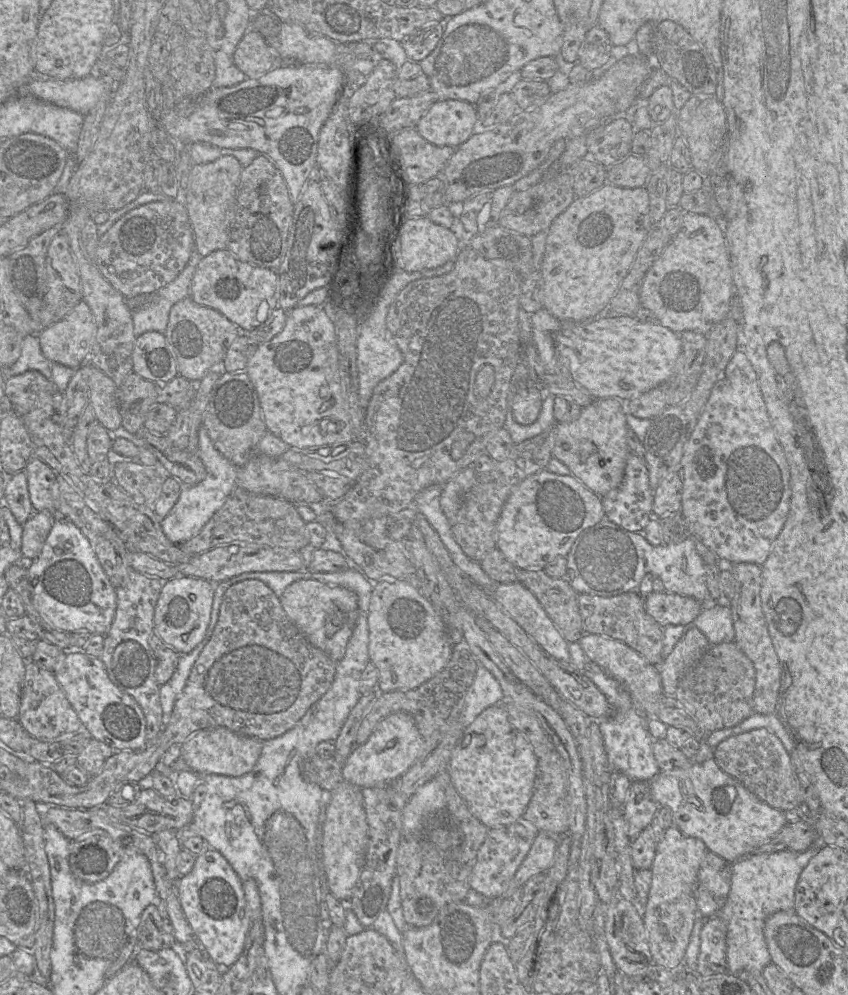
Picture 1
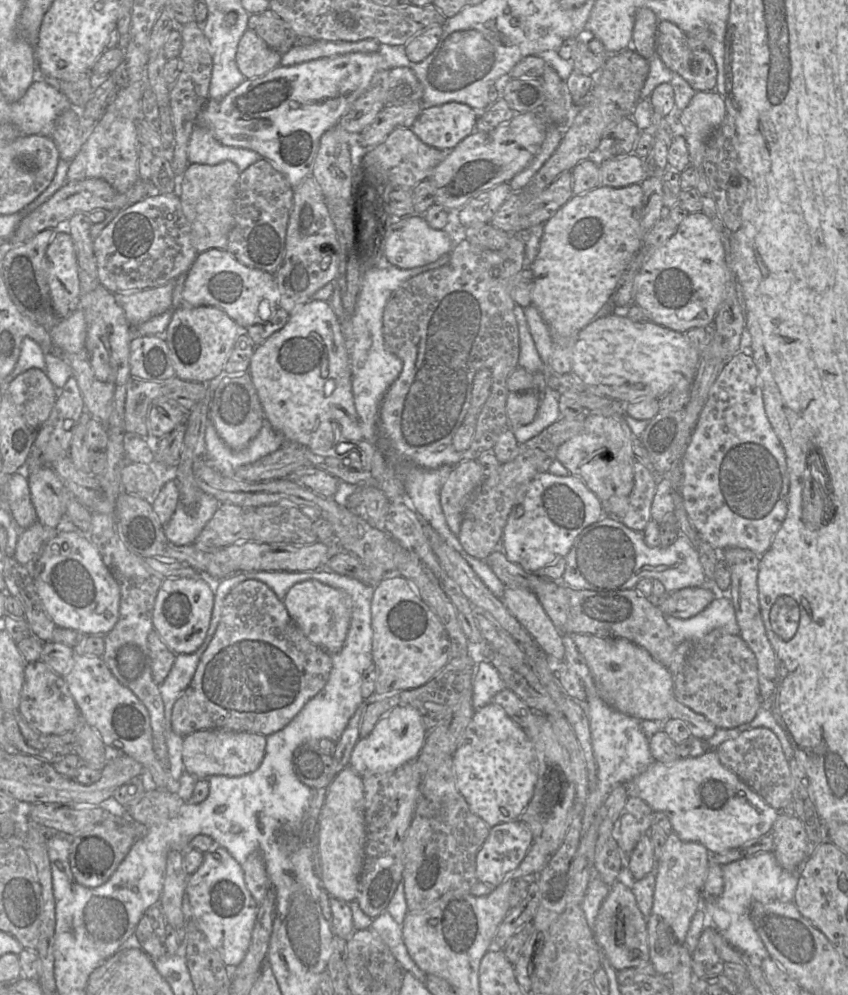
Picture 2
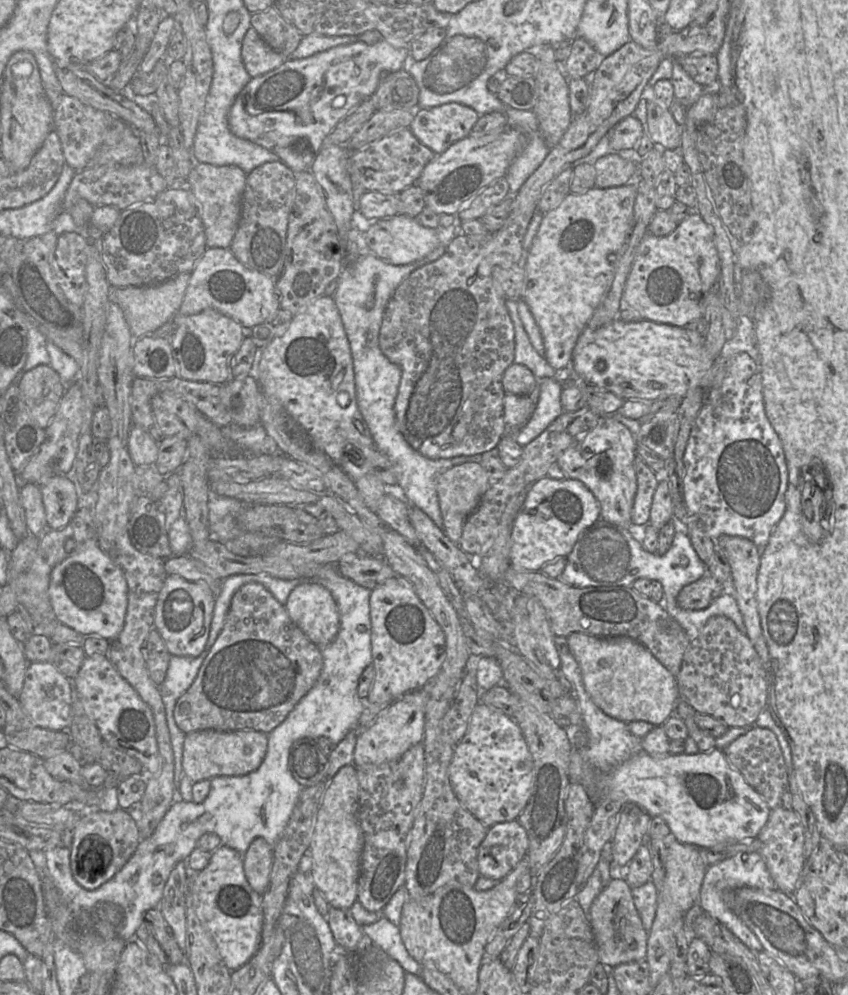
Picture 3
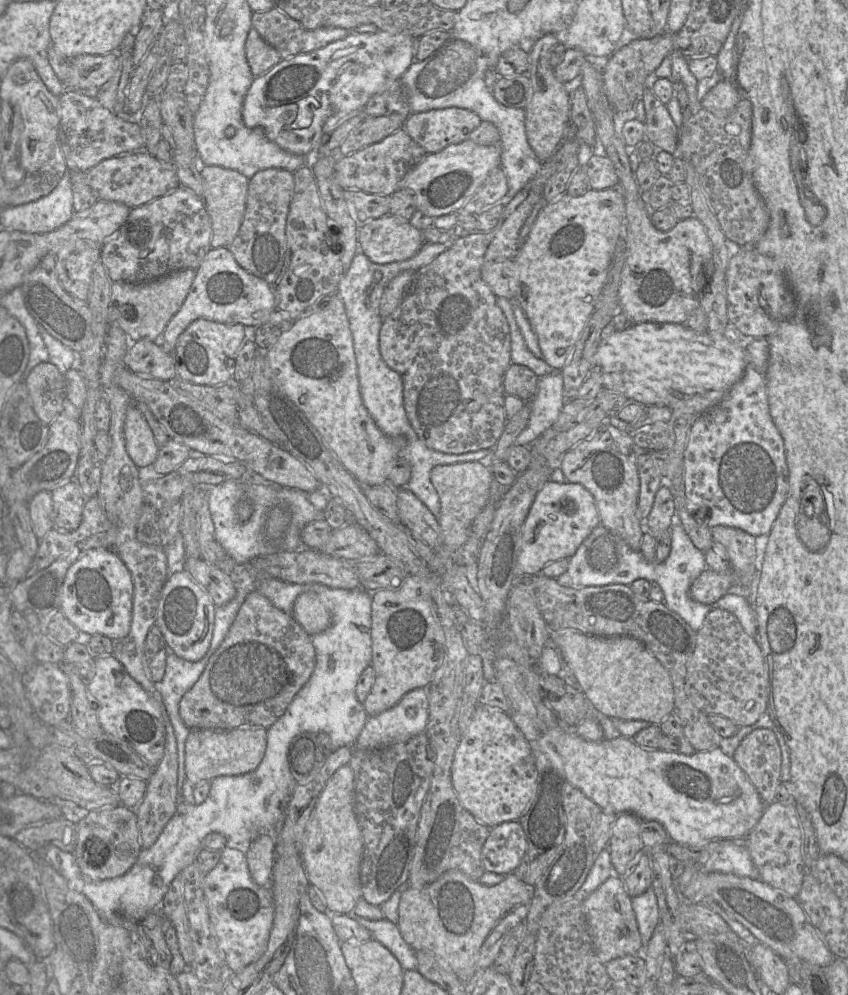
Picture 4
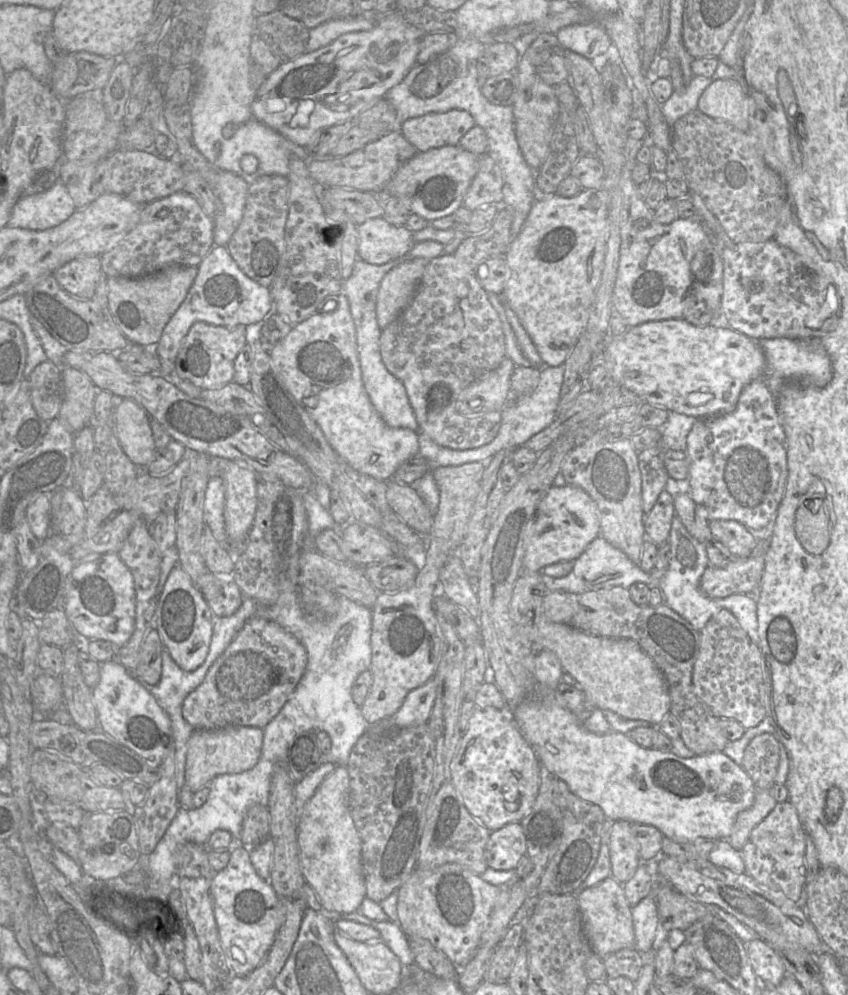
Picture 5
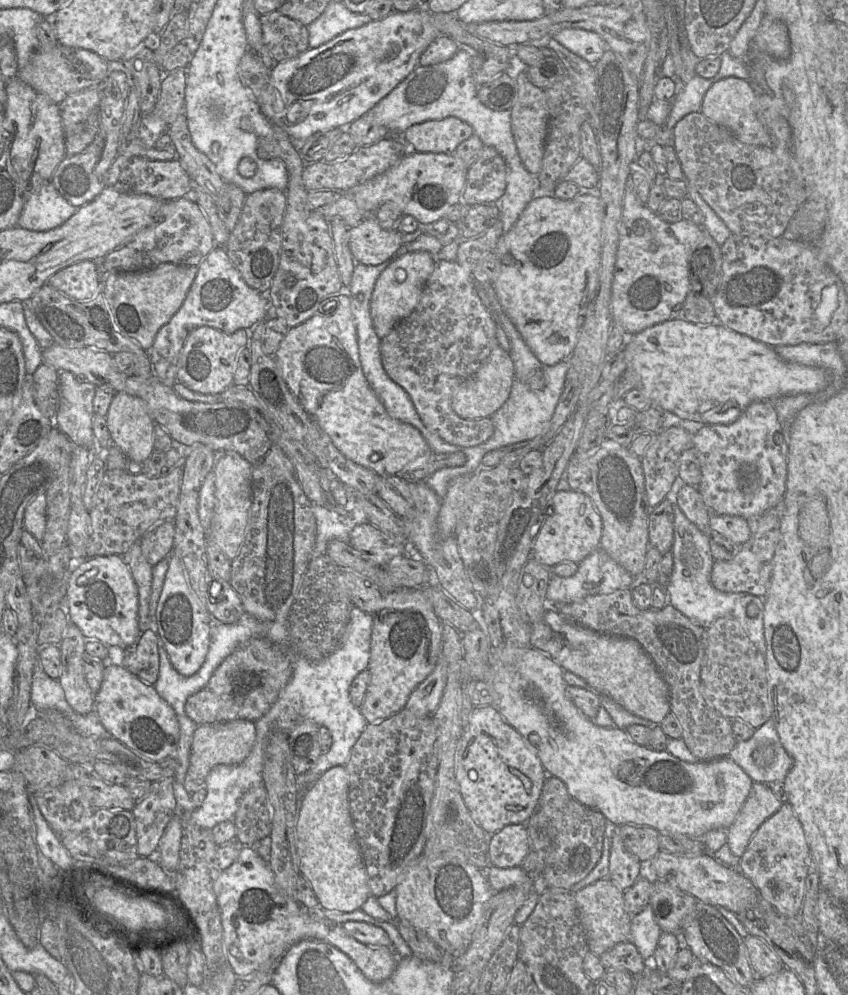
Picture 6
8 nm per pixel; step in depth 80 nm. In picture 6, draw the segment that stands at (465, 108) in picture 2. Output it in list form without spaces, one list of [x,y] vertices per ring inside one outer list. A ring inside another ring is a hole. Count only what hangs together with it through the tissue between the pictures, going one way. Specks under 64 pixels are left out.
[[[450,116],[441,120],[428,120],[414,124],[403,133],[403,139],[410,148],[409,151],[453,154],[458,145],[473,134],[473,128],[468,123]]]

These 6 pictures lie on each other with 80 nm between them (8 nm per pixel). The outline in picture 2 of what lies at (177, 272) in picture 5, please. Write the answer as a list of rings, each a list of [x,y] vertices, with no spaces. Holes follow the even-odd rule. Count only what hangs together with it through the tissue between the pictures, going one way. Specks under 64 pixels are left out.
[[[170,281],[159,287],[114,294],[128,322],[135,328],[171,308],[174,286],[175,282]]]

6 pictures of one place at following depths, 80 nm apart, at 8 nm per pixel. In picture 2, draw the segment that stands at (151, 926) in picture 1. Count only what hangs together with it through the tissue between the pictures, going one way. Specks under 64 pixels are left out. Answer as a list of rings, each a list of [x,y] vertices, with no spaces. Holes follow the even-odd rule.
[[[159,905],[149,907],[141,917],[135,936],[141,949],[151,958],[158,959],[167,954],[165,947],[167,922]]]

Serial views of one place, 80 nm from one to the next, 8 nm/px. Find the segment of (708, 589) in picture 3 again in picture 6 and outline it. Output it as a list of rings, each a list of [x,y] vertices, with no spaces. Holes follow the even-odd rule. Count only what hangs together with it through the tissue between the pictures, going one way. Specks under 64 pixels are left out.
[[[784,502],[768,509],[763,514],[746,519],[751,530],[749,539],[735,556],[726,561],[714,560],[710,574],[713,587],[726,593],[749,593],[764,597],[769,587],[773,568],[773,558],[780,538],[780,526],[784,512]]]

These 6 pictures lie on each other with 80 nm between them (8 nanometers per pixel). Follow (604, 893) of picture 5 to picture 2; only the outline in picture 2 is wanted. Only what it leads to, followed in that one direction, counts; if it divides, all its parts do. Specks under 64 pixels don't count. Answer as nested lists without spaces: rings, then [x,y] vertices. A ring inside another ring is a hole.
[[[627,879],[617,880],[600,906],[593,933],[610,965],[618,971],[639,967],[650,961],[647,920],[640,911]]]

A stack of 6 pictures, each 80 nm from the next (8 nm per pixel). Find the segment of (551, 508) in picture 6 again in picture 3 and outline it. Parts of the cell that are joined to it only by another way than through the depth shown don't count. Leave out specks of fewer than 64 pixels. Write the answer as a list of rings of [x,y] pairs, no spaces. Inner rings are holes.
[[[545,476],[528,490],[523,507],[517,514],[511,533],[510,563],[517,571],[541,572],[541,568],[558,558],[567,558],[580,533],[600,517],[600,505],[593,493],[579,480],[552,479]]]

